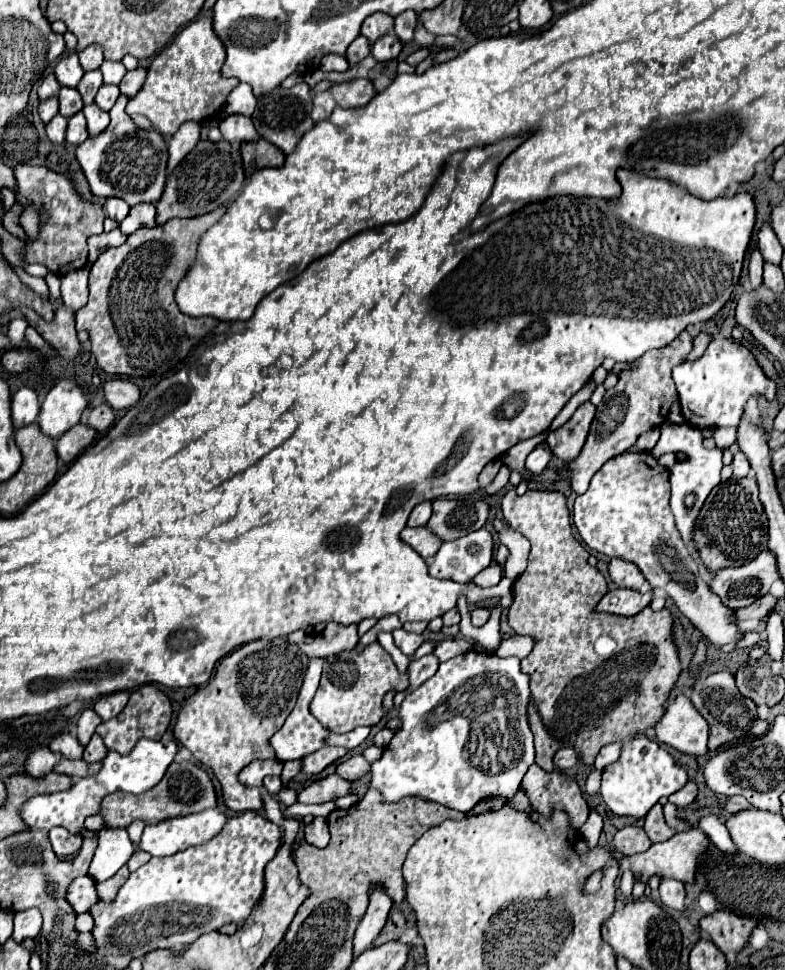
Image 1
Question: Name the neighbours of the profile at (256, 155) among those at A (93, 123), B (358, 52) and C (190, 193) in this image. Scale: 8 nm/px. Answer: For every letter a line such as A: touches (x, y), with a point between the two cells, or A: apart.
A: apart
B: apart
C: touches (242, 160)

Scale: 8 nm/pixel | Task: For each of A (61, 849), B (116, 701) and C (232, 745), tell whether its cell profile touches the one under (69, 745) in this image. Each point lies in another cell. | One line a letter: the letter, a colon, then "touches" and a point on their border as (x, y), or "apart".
A: apart
B: apart
C: apart

